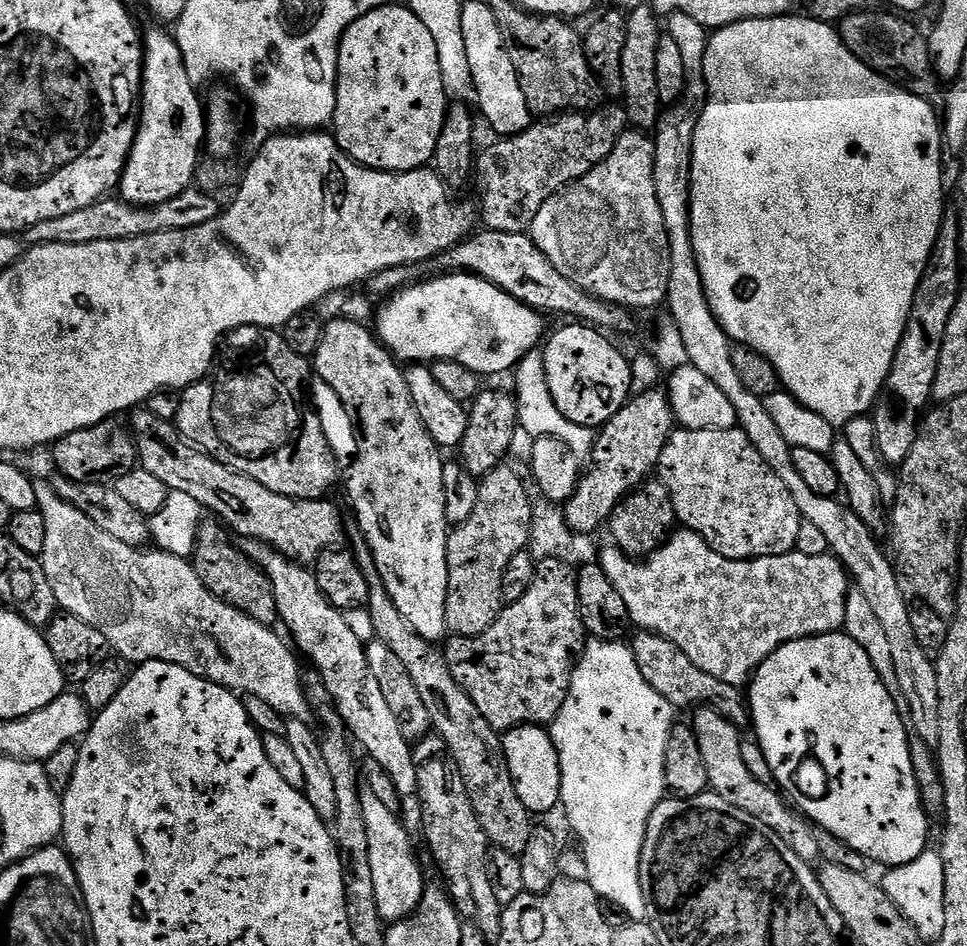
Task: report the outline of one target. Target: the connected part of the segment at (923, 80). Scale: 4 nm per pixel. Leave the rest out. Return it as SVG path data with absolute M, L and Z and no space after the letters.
M857 10L851 12L849 16L840 21L838 31L842 43L844 43L846 47L867 66L867 68L873 68L873 70L879 72L881 76L891 80L893 84L905 88L908 92L913 92L915 96L932 98L932 95L936 92L938 73L932 62L932 55L928 49L925 33L923 31L920 33L919 30L908 21L911 19L905 18L895 11L868 11L869 10Z

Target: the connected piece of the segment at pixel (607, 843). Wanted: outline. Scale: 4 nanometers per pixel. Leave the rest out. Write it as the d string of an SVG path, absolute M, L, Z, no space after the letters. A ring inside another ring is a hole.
M589 639L572 669L572 681L566 702L550 725L550 735L556 747L556 753L560 756L560 804L562 812L564 808L565 814L568 815L568 824L572 827L573 834L580 839L580 848L584 851L584 868L588 871L586 873L588 885L600 895L601 901L616 905L621 913L632 922L643 921L648 914L648 904L644 901L640 885L640 855L650 814L666 796L664 762L666 760L666 742L674 723L672 715L674 715L672 704L666 702L666 698L662 698L662 694L658 694L658 690L654 690L654 686L650 686L650 682L646 682L646 678L642 678L642 670L638 670L638 662L634 662L634 654L627 643Z

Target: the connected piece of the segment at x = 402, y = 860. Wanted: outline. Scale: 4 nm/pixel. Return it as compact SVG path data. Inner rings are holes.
M361 791L360 806L362 822L366 824L366 846L370 848L370 871L374 877L378 914L386 922L406 919L422 902L426 879L426 872L420 869L420 860L412 849L413 837L405 828L403 819L397 813L386 810L373 792Z

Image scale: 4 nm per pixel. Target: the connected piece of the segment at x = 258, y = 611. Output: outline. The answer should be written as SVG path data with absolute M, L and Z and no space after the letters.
M212 518L205 519L197 530L196 546L190 557L192 569L206 590L213 592L223 604L237 608L242 614L254 618L254 622L275 625L280 619L280 611L268 575L244 553L239 543L232 544L231 539L233 537L223 523Z

